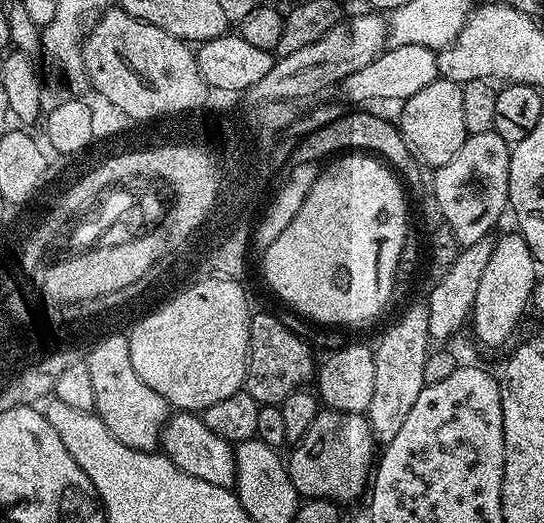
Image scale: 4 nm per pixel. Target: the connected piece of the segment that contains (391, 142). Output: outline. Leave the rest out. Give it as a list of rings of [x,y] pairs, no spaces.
[[[373,110],[346,111],[344,116],[335,118],[335,122],[327,122],[324,131],[317,132],[313,137],[309,136],[310,140],[303,137],[293,151],[292,163],[296,165],[313,161],[321,162],[324,156],[336,157],[338,154],[368,154],[384,161],[410,189],[419,187],[423,168],[407,146],[400,127],[394,121],[392,124],[391,121],[384,120],[383,117],[369,111]]]

